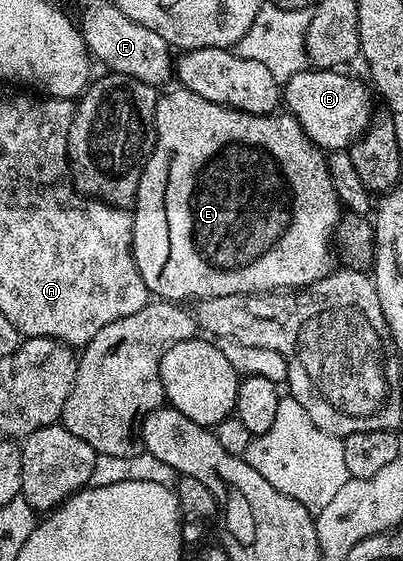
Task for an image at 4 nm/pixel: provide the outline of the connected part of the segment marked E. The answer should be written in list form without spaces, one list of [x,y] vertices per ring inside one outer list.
[[[172,87],[167,89],[169,92],[165,96],[163,93],[156,98],[156,145],[152,147],[148,161],[144,164],[132,212],[132,257],[149,293],[153,297],[173,302],[199,302],[206,298],[226,298],[230,294],[250,296],[258,292],[299,290],[332,273],[332,248],[334,252],[334,237],[336,226],[342,219],[342,205],[330,178],[325,153],[304,133],[299,122],[290,114],[259,116],[240,112],[237,108],[210,102],[189,88]]]

